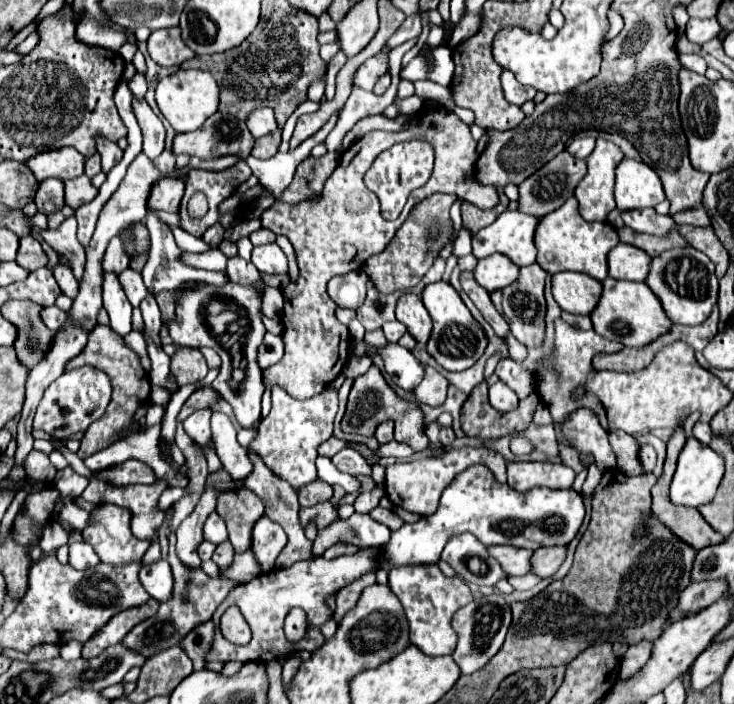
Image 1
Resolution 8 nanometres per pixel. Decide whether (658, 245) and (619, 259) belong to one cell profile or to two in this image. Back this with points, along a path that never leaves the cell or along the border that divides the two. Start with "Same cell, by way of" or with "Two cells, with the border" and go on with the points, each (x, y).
Two cells, with the border (620, 242), (638, 247), (640, 250), (645, 251), (645, 253), (647, 253), (647, 255), (650, 255), (652, 258)

